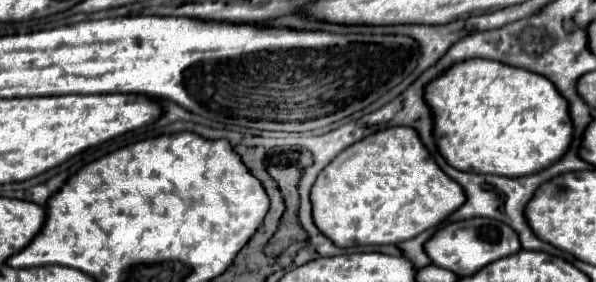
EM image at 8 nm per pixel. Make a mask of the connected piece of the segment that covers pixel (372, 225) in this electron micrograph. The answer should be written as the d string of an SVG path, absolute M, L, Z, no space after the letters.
M389 128L349 146L313 184L313 220L337 246L399 244L435 228L465 204L465 190L437 164L413 128Z

